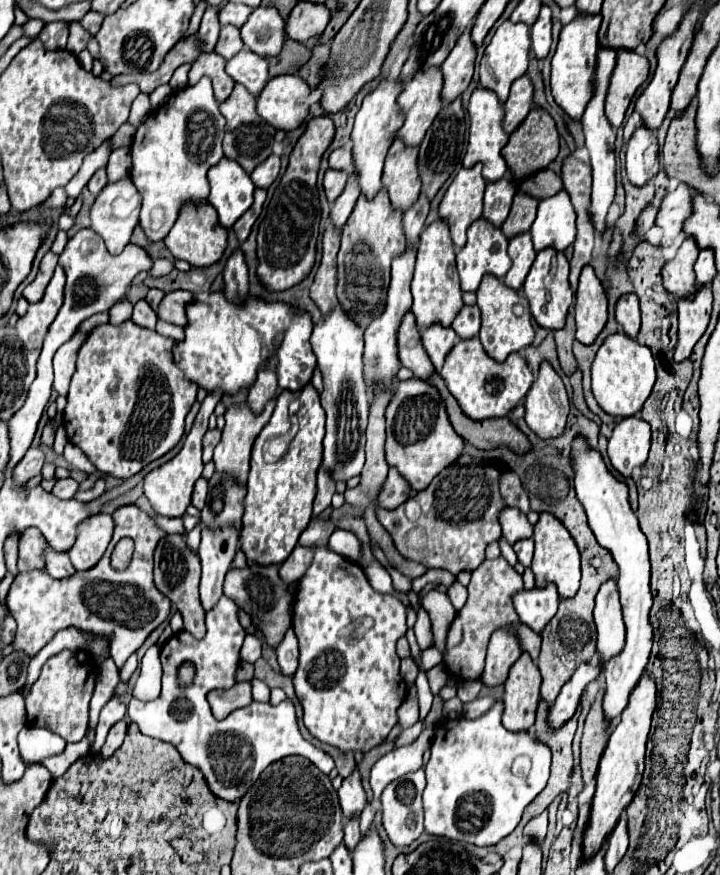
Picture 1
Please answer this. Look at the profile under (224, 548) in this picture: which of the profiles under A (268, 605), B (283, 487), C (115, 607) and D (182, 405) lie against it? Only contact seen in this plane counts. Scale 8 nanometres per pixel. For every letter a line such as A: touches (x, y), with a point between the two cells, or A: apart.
A: touches (224, 581)
B: touches (237, 540)
C: apart
D: apart

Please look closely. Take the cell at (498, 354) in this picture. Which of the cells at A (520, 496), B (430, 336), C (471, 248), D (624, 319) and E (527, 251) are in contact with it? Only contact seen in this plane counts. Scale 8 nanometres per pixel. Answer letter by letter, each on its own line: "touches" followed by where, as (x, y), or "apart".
A: apart
B: apart
C: touches (484, 276)
D: apart
E: touches (510, 287)

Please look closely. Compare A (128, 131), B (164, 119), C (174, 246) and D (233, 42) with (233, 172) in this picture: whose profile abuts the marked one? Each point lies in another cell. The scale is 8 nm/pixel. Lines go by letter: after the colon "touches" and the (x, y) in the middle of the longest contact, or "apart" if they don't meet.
A: apart
B: touches (207, 177)
C: touches (217, 216)
D: apart

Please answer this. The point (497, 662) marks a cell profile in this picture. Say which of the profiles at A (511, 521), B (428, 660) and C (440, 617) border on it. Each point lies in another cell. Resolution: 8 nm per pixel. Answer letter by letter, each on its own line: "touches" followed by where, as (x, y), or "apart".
A: apart
B: apart
C: apart

